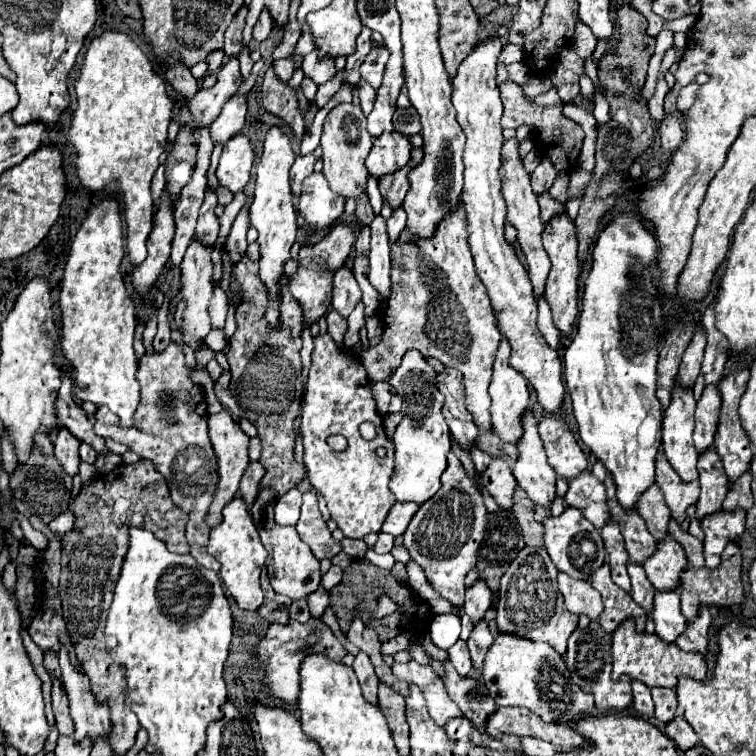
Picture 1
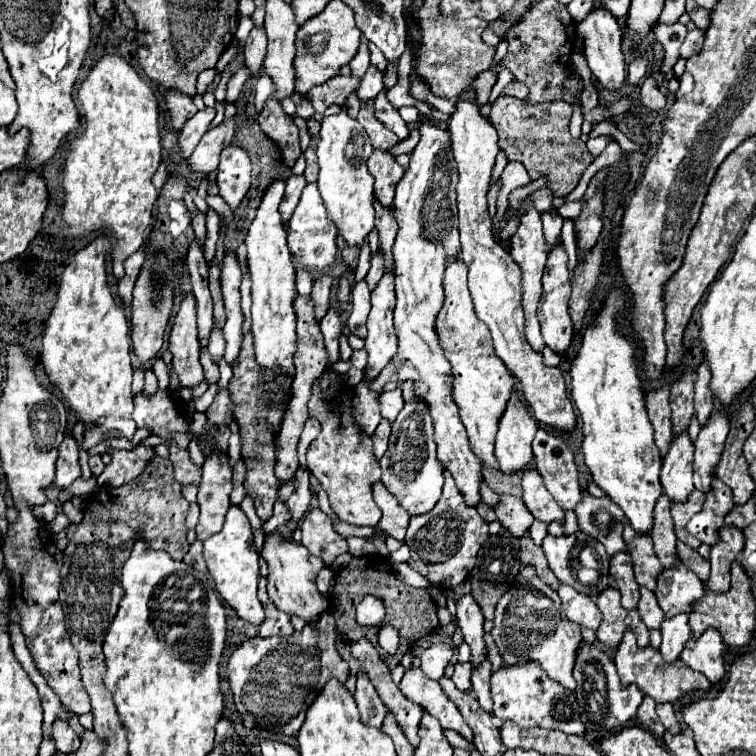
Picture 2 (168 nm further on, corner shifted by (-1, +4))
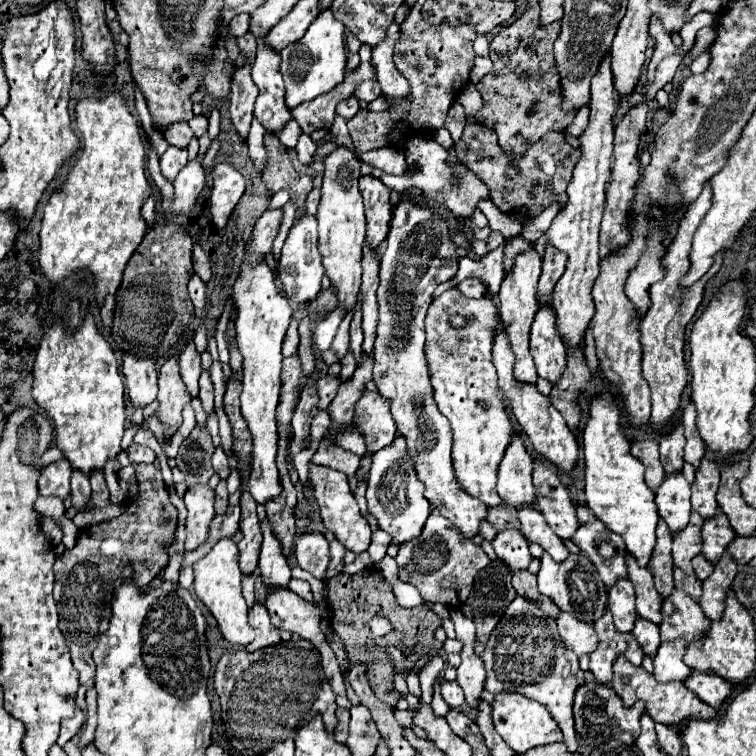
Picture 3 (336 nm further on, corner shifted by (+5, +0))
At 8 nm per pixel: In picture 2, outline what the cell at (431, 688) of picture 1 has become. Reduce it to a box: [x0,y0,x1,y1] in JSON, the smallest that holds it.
[400,668,472,742]

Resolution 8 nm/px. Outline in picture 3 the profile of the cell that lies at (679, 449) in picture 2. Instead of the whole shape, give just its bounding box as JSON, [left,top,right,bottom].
[656,472,690,532]

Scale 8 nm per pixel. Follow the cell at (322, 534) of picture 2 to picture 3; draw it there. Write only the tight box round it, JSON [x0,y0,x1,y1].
[294,530,330,580]

